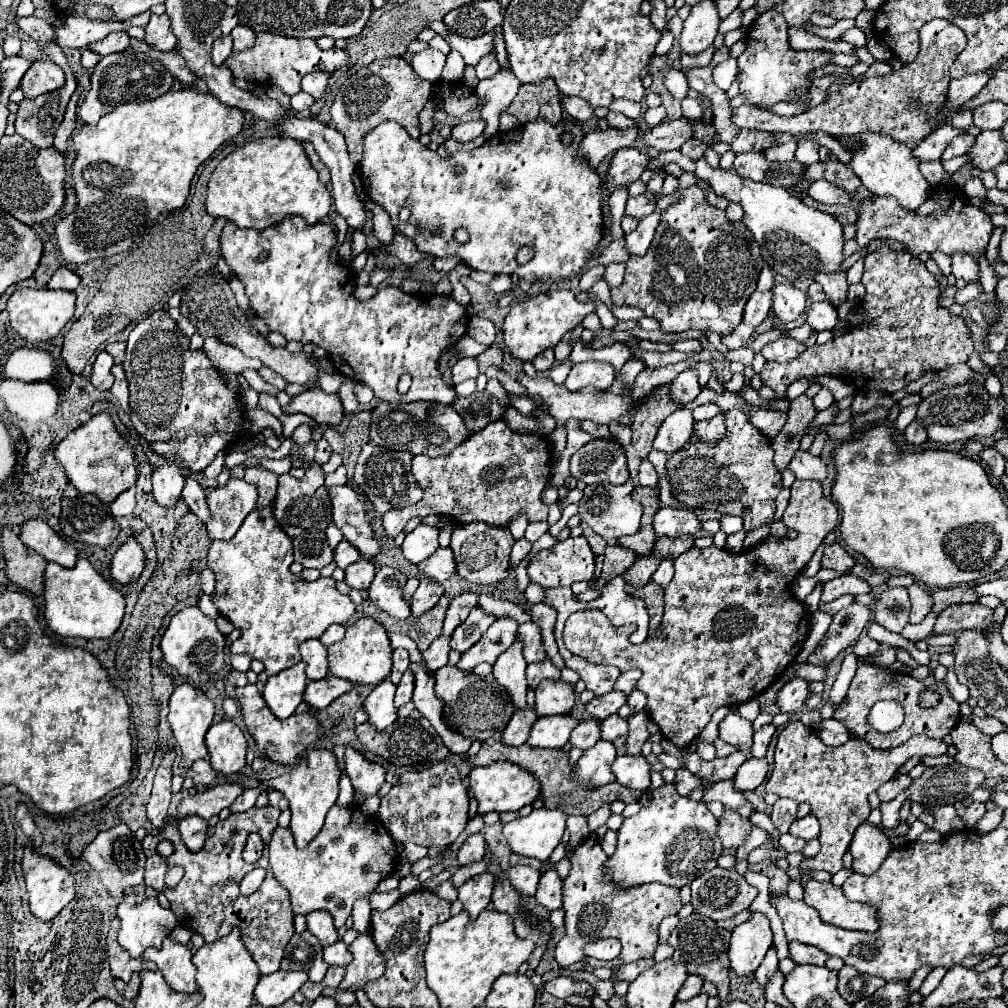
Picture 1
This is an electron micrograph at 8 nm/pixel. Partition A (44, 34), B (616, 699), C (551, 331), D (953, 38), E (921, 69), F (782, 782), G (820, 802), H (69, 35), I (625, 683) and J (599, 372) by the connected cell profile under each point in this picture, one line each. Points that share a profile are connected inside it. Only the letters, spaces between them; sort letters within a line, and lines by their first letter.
A
B
C
D E
F G
H
I
J

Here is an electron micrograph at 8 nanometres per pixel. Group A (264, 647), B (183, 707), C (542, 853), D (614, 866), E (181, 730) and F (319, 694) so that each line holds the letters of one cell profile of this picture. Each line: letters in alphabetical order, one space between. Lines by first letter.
A
B E
C
D
F

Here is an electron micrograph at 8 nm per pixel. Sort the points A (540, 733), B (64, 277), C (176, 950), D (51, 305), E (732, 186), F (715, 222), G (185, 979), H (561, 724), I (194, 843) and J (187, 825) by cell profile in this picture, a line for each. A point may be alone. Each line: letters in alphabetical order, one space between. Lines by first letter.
A H
B
C G
D
E
F
I J

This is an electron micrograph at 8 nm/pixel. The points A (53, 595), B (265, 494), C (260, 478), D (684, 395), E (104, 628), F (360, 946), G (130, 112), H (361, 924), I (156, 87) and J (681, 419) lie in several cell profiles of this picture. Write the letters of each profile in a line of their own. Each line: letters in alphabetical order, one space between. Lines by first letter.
A E
B C
D
F
G
H
I
J

